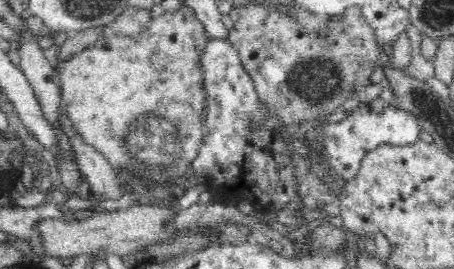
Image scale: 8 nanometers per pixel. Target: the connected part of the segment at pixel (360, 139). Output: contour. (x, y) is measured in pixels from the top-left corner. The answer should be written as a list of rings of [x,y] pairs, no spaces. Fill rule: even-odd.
[[[395,105],[373,113],[371,107],[359,107],[339,123],[324,125],[323,144],[334,171],[345,181],[352,180],[362,168],[362,159],[381,146],[403,146],[416,143],[422,129],[417,119]]]

